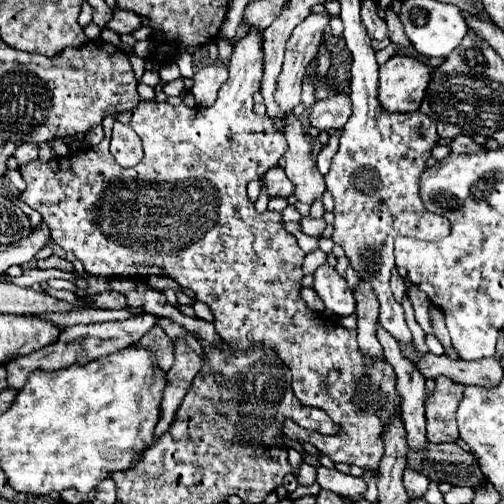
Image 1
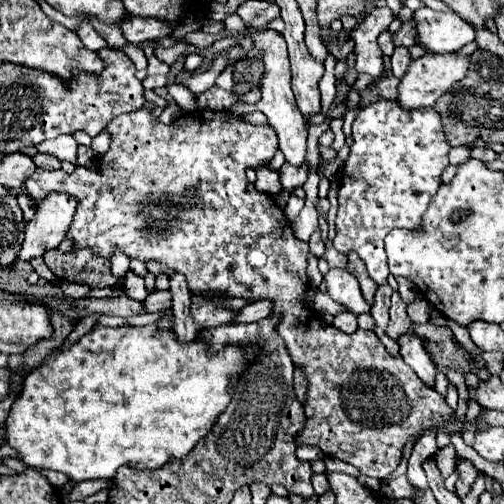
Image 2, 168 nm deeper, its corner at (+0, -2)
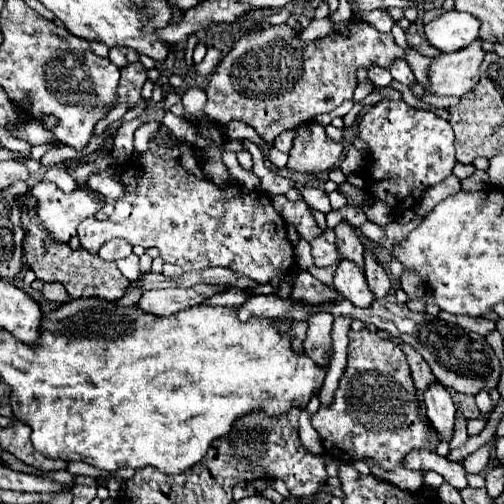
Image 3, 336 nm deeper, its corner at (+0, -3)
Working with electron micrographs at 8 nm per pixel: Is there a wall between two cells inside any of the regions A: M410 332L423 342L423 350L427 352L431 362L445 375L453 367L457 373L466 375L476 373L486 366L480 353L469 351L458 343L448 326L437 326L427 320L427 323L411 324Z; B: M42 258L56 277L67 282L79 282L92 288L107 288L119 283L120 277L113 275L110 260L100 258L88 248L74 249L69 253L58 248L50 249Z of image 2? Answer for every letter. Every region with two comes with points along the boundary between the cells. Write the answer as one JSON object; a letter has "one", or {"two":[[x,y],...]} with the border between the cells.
{"A":"one","B":"one"}

